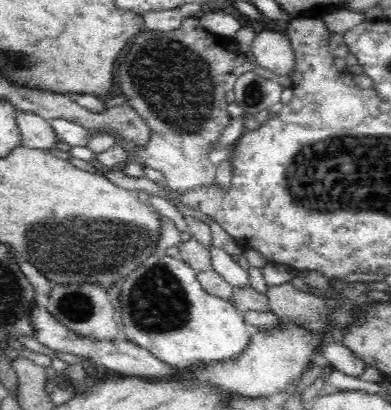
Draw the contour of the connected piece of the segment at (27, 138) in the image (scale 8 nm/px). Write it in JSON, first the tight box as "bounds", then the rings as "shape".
{"bounds":[17,109,60,150],"shape":[[[17,109],[17,124],[21,137],[21,145],[26,148],[33,148],[38,150],[56,149],[56,144],[60,142],[52,130],[52,126],[48,120],[28,111]]]}

